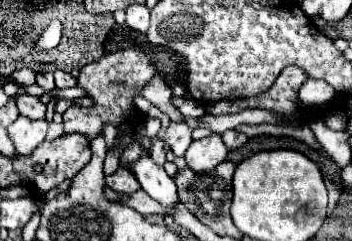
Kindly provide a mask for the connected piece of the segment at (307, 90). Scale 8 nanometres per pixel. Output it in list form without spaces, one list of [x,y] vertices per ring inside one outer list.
[[[310,77],[301,87],[299,98],[306,104],[322,104],[331,101],[336,91],[324,80]]]

